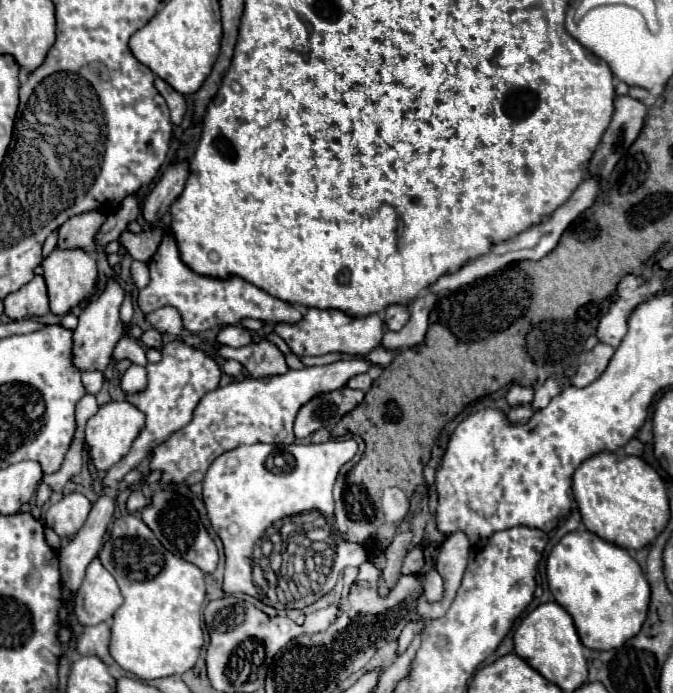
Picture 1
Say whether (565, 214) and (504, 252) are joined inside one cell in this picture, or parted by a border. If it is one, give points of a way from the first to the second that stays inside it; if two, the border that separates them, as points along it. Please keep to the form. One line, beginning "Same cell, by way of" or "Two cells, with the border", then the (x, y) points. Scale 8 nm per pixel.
Same cell, by way of (533, 233)

